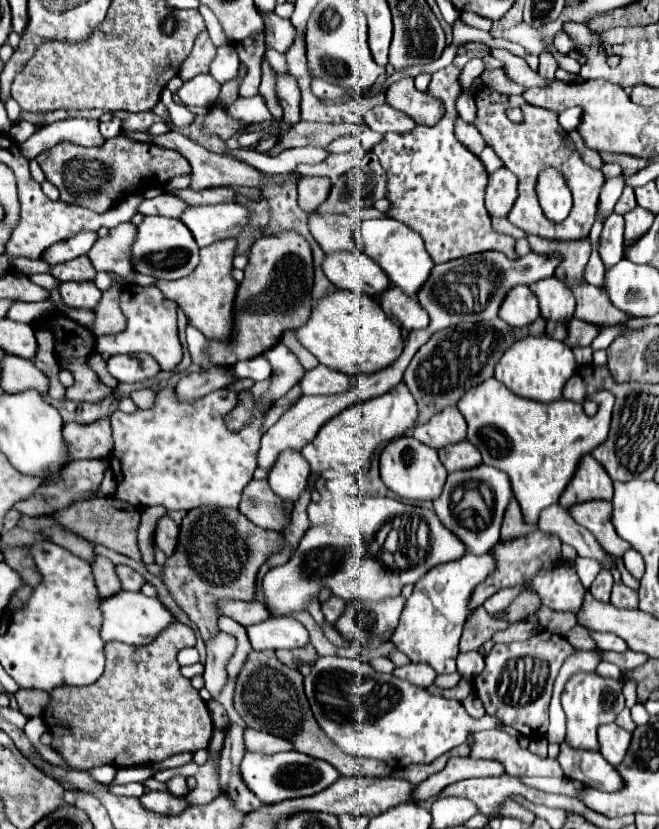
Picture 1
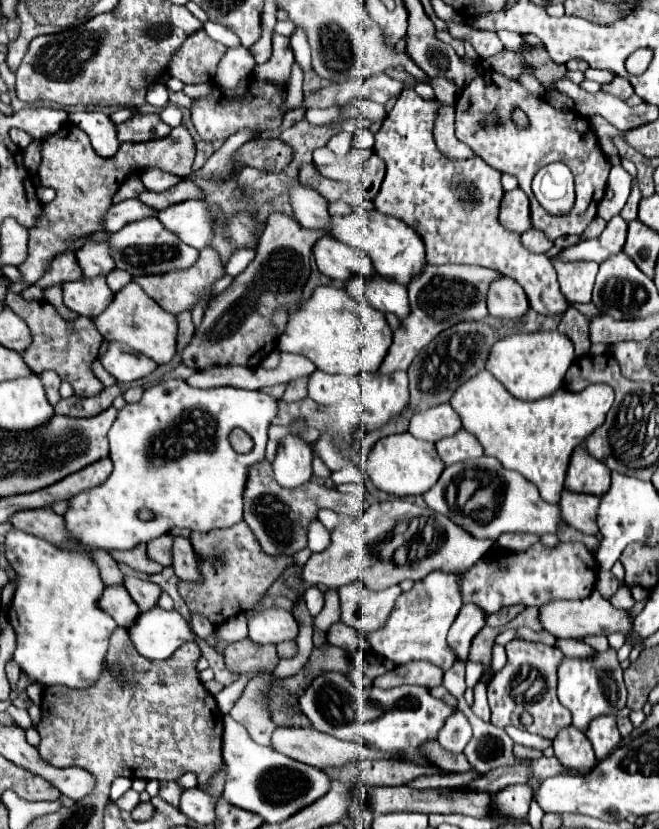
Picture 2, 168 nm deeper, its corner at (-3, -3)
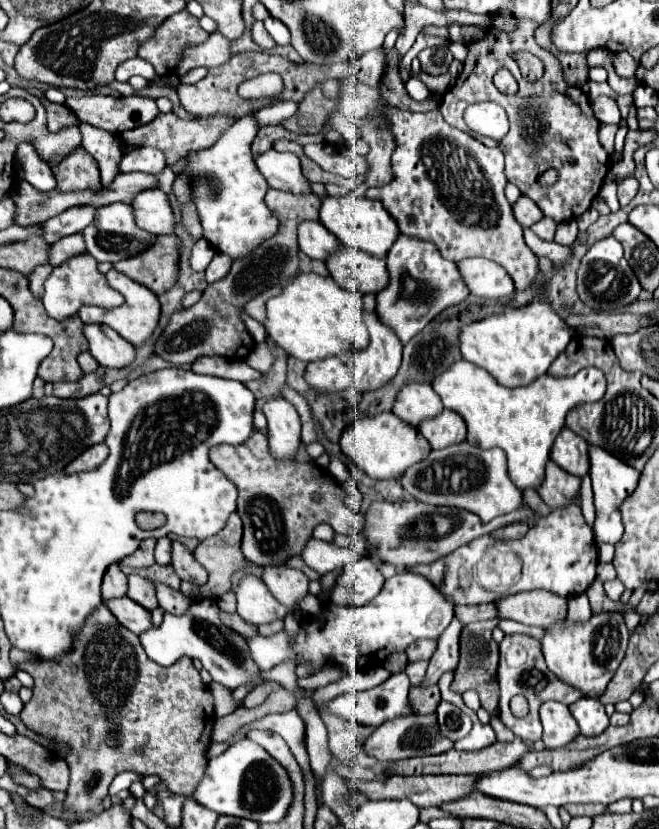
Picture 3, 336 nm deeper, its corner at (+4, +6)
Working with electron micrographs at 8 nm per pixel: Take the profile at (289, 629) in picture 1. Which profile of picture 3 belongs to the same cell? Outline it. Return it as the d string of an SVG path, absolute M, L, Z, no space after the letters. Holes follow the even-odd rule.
M247 574L239 580L235 594L237 614L249 624L267 624L273 620L281 620L287 614L287 608L269 592L265 582L253 574Z

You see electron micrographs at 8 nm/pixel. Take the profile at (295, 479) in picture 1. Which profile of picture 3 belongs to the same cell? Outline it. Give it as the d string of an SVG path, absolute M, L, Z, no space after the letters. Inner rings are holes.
M275 396L263 404L263 414L269 422L269 448L275 456L295 458L297 448L301 444L301 420L293 404L285 398Z

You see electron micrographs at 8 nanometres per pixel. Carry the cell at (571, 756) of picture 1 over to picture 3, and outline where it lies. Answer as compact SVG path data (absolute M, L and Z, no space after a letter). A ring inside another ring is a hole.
M547 700L541 706L541 724L543 724L543 744L545 748L561 748L567 740L579 736L579 726L571 716L569 708L561 702Z

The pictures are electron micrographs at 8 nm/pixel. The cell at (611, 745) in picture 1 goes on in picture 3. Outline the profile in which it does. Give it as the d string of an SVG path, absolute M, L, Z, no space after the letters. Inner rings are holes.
M583 698L569 706L573 718L577 720L583 736L597 736L609 726L603 704L597 698Z

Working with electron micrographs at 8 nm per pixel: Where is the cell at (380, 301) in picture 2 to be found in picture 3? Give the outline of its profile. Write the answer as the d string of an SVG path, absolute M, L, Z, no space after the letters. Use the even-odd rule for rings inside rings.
M339 244L325 260L325 266L339 286L357 294L375 294L383 284L387 284L385 260L359 248Z

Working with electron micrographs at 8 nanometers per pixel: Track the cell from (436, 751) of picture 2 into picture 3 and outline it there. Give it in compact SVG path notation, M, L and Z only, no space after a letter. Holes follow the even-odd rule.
M437 714L427 716L401 716L395 718L383 726L379 726L369 738L367 738L367 754L381 762L395 762L403 758L415 758L415 756L431 756L431 754L443 754L453 748L453 742L445 738L437 724Z

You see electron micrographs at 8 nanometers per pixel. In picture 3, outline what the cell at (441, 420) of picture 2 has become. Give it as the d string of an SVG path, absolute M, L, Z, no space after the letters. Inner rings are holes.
M413 382L413 384L405 384L401 392L395 396L395 404L391 412L399 416L403 422L417 426L421 420L433 418L439 412L443 412L443 402L429 384Z

